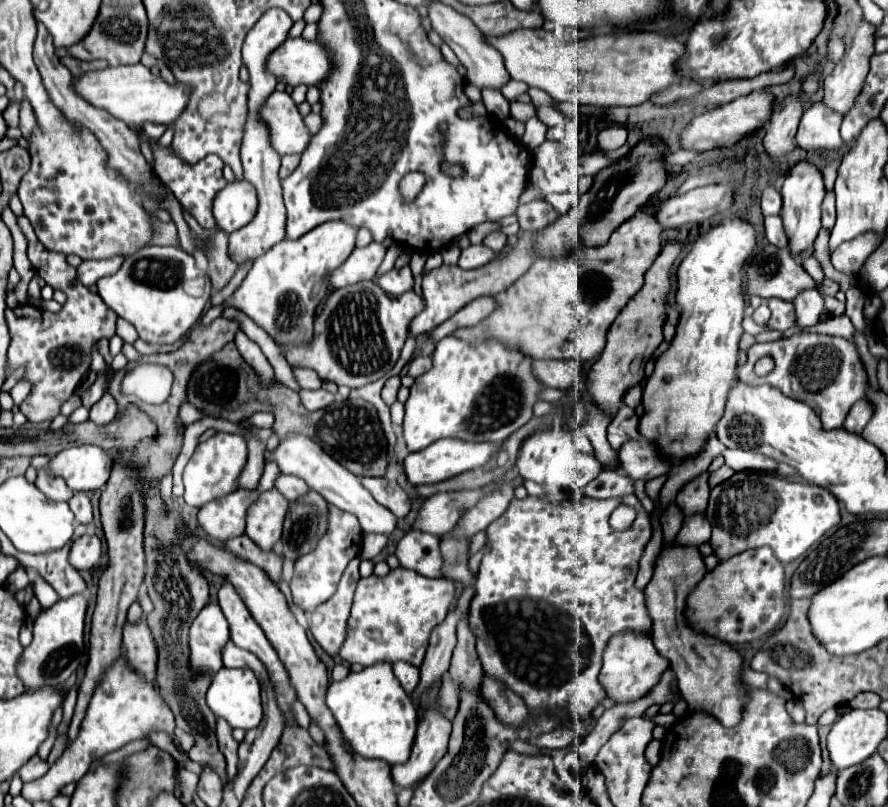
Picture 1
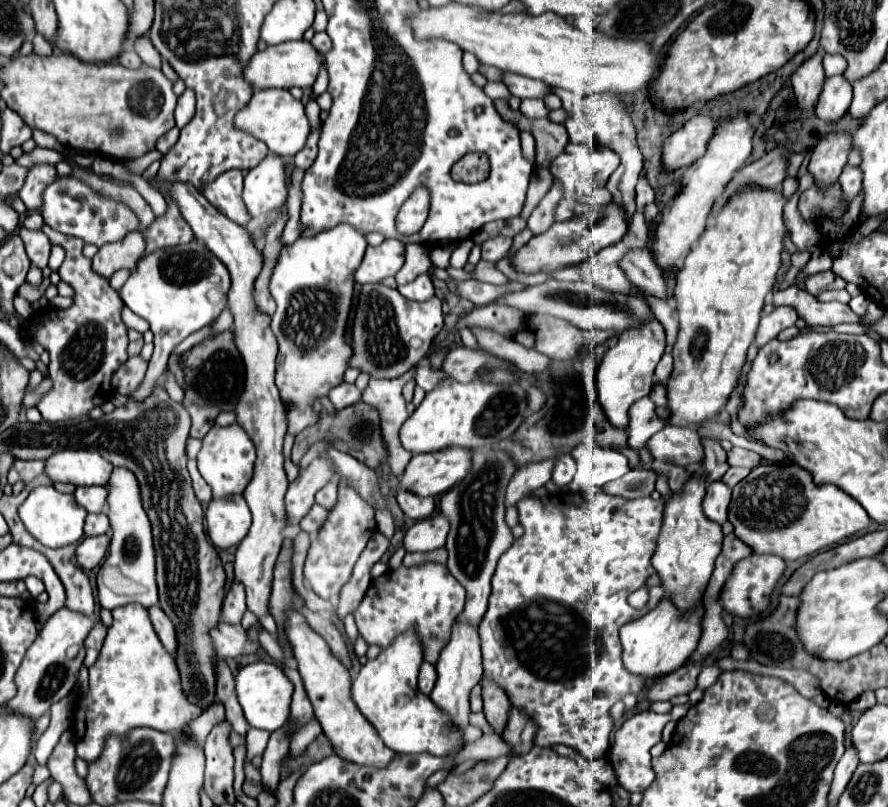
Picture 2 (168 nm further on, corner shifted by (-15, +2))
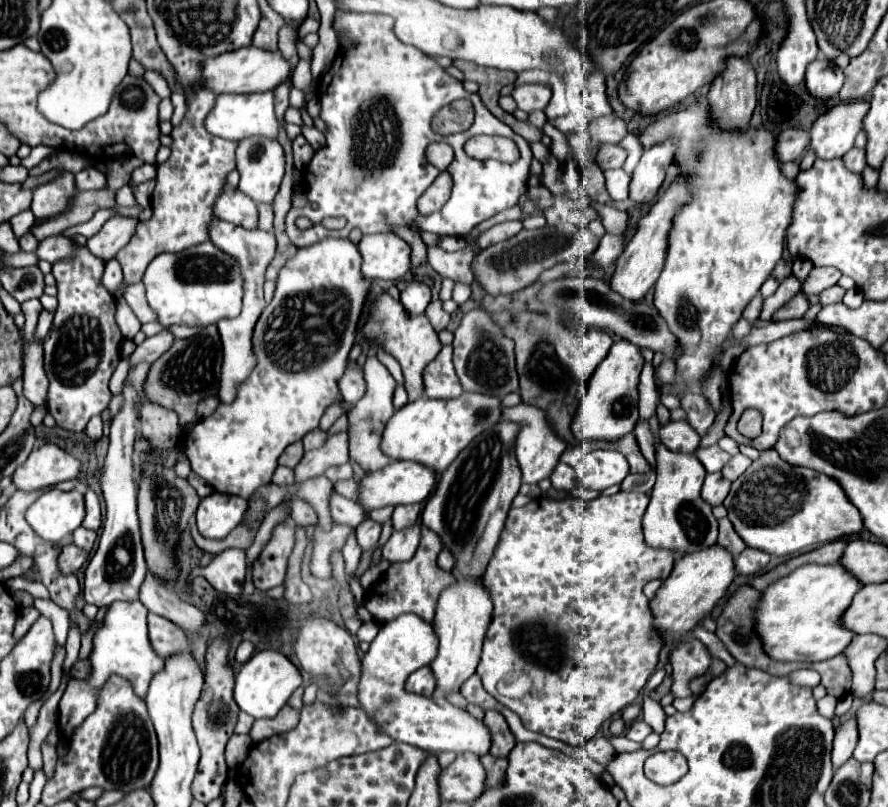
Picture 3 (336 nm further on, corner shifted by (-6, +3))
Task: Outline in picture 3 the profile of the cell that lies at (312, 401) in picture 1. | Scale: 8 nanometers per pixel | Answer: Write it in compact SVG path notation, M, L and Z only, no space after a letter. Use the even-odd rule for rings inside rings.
M351 364L343 378L339 380L339 392L341 398L347 404L355 404L363 394L365 394L365 380L363 380L363 370L357 364Z

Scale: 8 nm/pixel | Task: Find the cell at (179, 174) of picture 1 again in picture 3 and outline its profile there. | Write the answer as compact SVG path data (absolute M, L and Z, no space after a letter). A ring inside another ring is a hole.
M229 182L223 184L223 192L215 200L213 212L219 220L237 224L241 228L257 228L257 204Z

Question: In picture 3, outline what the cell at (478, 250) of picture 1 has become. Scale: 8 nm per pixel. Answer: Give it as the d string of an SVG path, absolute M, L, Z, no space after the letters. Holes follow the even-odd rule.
M503 222L503 224L495 224L493 228L489 228L487 232L483 232L479 238L477 238L477 246L483 250L483 248L489 248L491 244L497 244L497 242L503 242L511 236L515 236L519 230L523 228L521 222Z

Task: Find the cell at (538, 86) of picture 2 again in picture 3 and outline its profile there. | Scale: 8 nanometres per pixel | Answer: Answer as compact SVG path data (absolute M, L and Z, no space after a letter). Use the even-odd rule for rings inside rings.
M519 84L513 88L511 96L515 98L517 106L525 112L545 108L551 100L551 88L545 84Z

